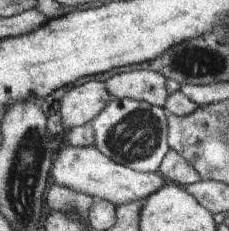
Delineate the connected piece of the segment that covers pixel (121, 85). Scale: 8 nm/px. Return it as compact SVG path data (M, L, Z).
M133 70L105 81L112 99L145 101L163 107L167 100L166 76L150 70Z

